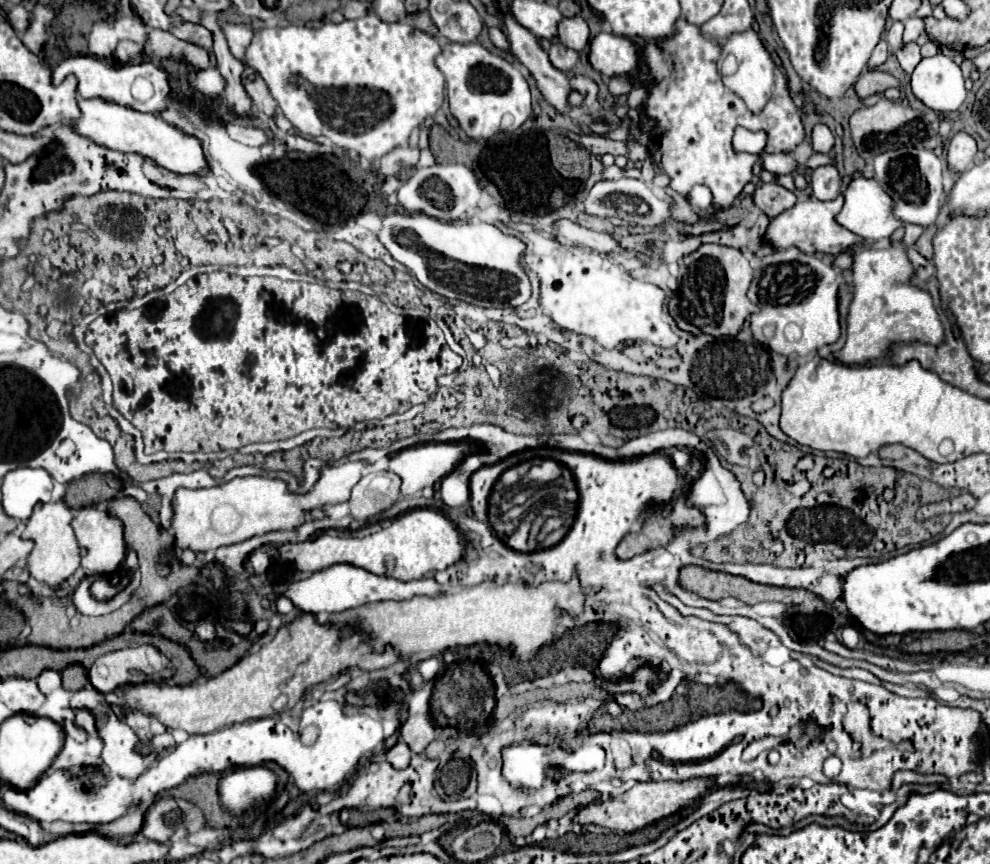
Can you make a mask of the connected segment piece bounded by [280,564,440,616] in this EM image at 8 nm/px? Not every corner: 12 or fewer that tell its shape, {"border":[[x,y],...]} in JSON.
{"border":[[352,564],[296,578],[280,592],[296,612],[436,596],[434,578],[400,582]]}

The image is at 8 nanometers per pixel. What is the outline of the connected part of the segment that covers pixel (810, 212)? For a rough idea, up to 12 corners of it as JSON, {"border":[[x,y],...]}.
{"border":[[842,196],[810,198],[772,218],[772,250],[840,254],[860,242],[836,224]]}

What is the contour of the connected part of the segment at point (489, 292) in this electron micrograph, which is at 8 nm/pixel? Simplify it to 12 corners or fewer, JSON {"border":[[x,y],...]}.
{"border":[[382,214],[428,290],[484,308],[532,296],[526,244],[494,224]]}

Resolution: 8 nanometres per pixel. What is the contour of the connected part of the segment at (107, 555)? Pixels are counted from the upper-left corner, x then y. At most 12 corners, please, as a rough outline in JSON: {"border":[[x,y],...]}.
{"border":[[94,504],[74,514],[82,568],[110,574],[124,560],[124,526]]}

